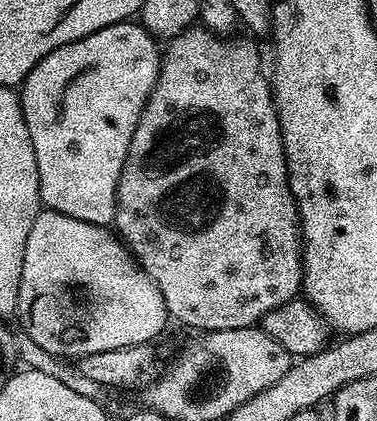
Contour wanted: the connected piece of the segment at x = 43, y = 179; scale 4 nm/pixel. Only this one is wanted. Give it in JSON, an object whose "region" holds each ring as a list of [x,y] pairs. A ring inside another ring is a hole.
{"region":[[[127,20],[112,24],[108,28],[100,28],[100,32],[92,32],[72,44],[64,44],[60,48],[48,52],[48,56],[41,58],[32,68],[32,72],[28,72],[26,81],[20,87],[20,97],[24,120],[28,124],[28,136],[32,140],[32,148],[36,152],[40,196],[45,209],[55,210],[64,216],[72,216],[76,220],[84,220],[97,226],[109,227],[113,223],[114,209],[118,203],[118,181],[122,175],[124,160],[128,156],[128,148],[132,144],[132,136],[136,132],[136,124],[140,120],[142,109],[146,107],[146,101],[150,99],[150,94],[154,91],[158,73],[162,70],[162,55],[159,39],[146,31],[146,27],[137,21]]]}

